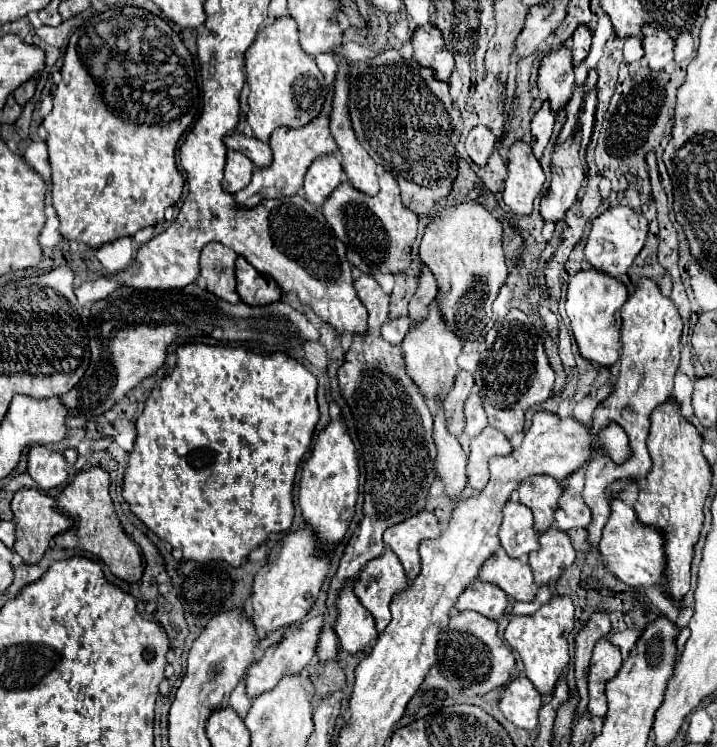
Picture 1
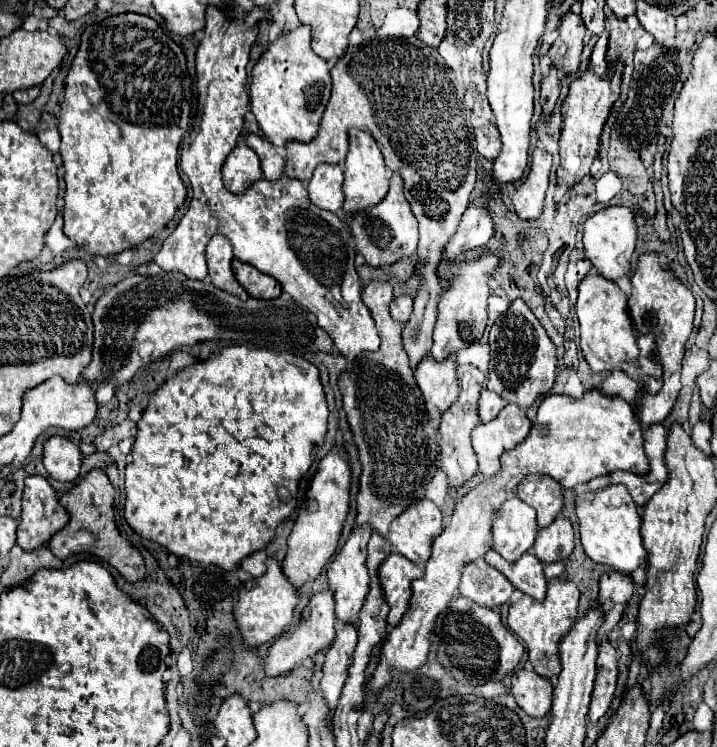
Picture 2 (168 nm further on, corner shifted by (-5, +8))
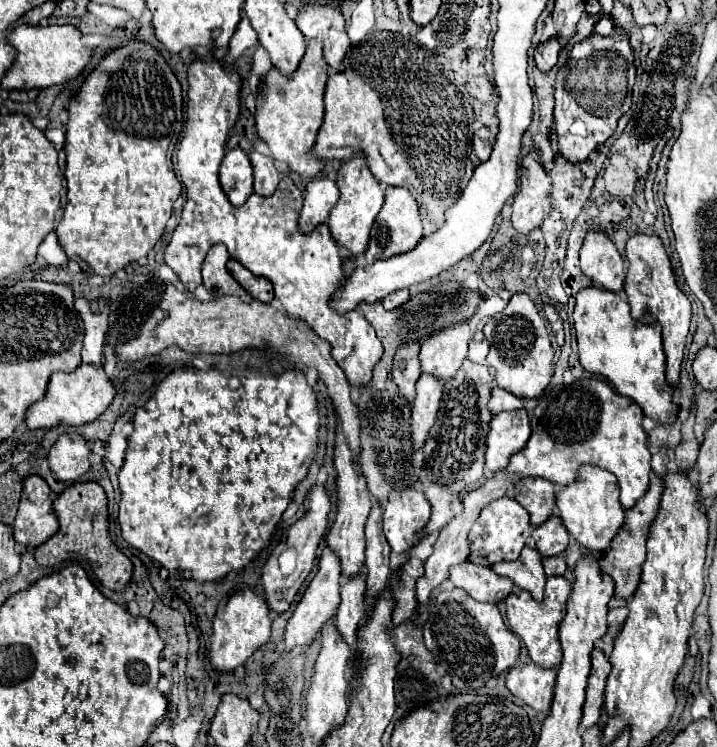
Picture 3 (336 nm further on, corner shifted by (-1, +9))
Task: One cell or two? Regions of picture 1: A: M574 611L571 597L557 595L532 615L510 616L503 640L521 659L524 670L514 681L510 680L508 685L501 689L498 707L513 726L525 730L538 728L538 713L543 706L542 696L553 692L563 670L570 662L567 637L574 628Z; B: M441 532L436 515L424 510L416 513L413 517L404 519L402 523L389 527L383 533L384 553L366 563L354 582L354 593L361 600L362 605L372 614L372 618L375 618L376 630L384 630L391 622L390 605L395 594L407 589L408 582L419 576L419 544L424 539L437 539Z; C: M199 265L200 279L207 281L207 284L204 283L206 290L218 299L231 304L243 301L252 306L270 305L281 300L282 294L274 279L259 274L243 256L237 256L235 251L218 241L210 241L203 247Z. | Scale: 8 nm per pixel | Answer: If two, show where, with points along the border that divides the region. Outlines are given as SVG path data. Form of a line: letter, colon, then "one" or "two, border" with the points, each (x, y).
A: two, border (522, 673), (532, 684), (542, 695)
B: two, border (385, 547), (397, 557), (409, 580)
C: two, border (237, 256), (234, 268), (235, 289), (241, 300)

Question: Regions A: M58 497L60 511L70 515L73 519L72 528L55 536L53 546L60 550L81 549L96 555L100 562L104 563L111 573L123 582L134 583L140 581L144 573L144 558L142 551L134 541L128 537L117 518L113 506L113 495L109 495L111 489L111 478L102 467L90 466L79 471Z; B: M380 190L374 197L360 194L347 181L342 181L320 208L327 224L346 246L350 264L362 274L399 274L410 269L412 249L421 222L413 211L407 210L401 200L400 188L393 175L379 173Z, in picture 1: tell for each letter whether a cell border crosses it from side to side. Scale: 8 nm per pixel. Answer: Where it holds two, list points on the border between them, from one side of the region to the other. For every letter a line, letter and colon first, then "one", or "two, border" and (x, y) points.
A: one
B: one

